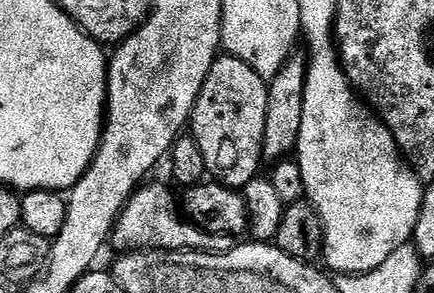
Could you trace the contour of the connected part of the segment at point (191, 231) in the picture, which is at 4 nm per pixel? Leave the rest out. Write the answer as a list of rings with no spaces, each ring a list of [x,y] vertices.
[[[146,183],[136,191],[135,195],[124,204],[118,220],[115,221],[109,244],[110,247],[116,248],[116,253],[123,254],[128,250],[158,250],[160,252],[210,250],[217,253],[228,252],[232,248],[232,237],[215,236],[211,232],[206,232],[180,211],[180,201],[179,204],[175,201],[174,194],[165,185],[151,183]]]

